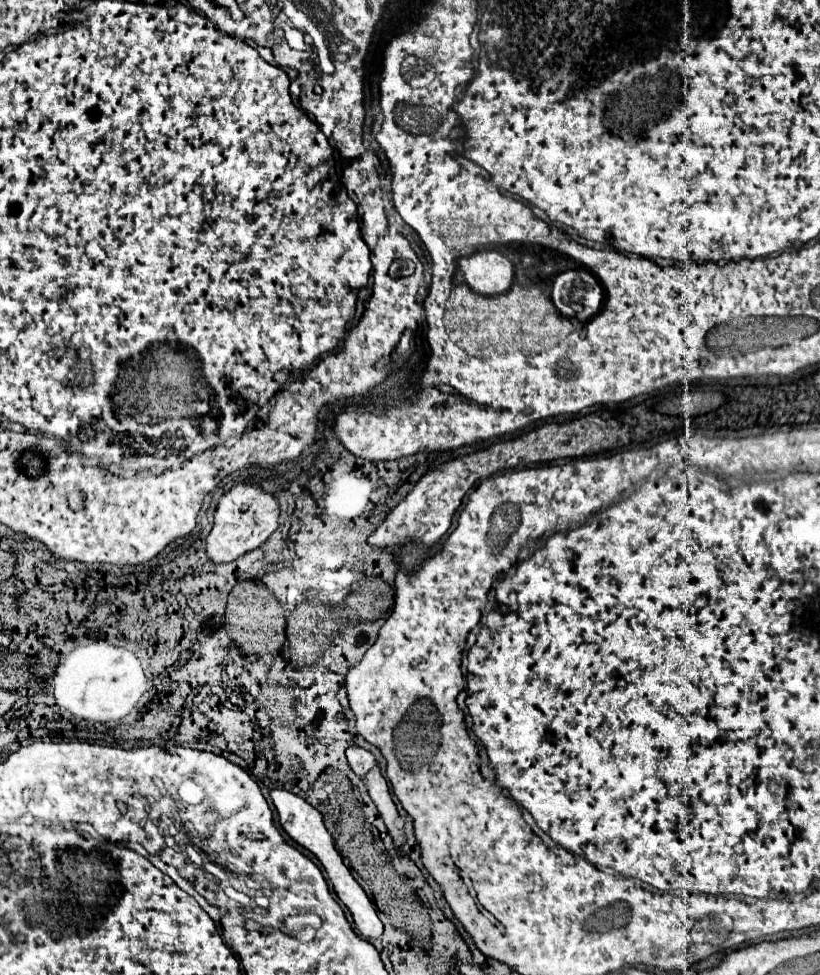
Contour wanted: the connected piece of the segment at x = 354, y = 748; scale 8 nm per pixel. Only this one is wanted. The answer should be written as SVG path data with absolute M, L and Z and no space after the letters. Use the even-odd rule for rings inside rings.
M350 744L350 746L346 748L346 758L348 758L352 770L354 770L360 778L364 778L364 774L374 766L374 756L372 756L366 748L362 748L362 746L358 746L358 744Z

